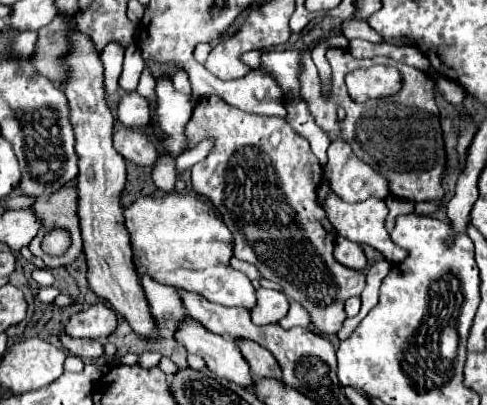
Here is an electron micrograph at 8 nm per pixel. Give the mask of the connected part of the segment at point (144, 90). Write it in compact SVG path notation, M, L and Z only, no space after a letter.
M144 69L136 90L141 96L149 100L154 126L157 125L156 117L154 115L154 111L156 108L155 85L156 85L156 82L153 79L150 71L148 69Z

